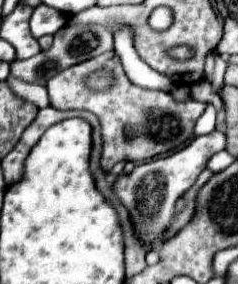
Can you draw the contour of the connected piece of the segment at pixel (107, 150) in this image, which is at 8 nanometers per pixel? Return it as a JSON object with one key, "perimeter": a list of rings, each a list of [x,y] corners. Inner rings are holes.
{"perimeter":[[[114,50],[62,70],[60,74],[56,74],[46,82],[46,88],[50,96],[50,106],[54,106],[56,110],[88,110],[96,114],[102,126],[102,156],[100,156],[102,170],[110,170],[114,164],[122,160],[140,162],[182,148],[194,136],[194,124],[206,108],[204,102],[192,98],[176,102],[170,92],[134,86],[128,80],[120,64],[120,58],[116,56]],[[100,68],[114,72],[114,86],[104,92],[92,92],[86,88],[84,78]],[[126,128],[134,130],[132,138],[126,136]]]}

